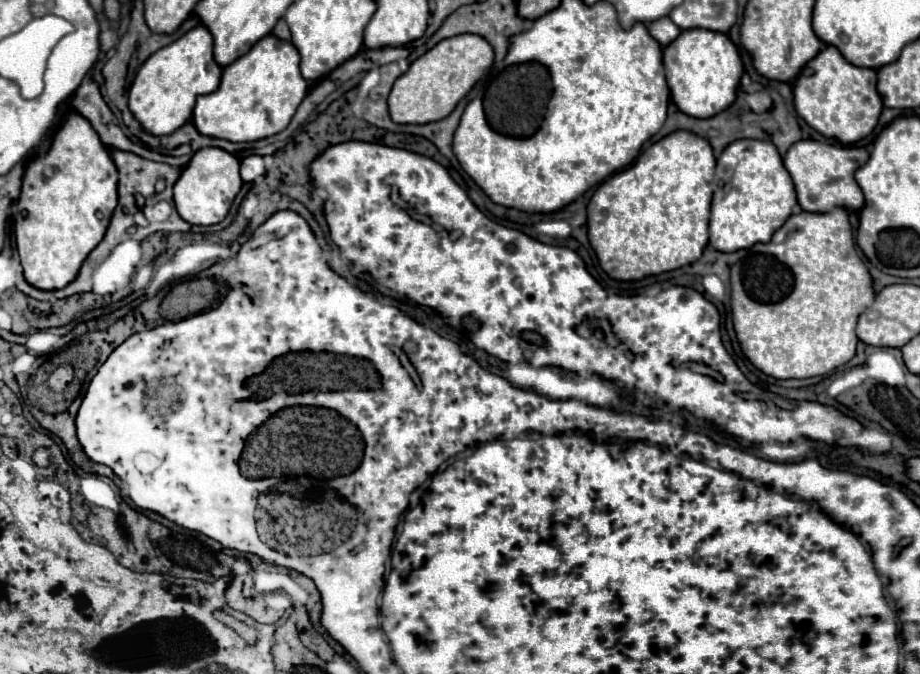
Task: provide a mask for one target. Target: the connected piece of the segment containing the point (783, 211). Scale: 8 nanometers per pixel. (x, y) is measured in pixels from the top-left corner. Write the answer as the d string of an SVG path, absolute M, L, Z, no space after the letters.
M739 139L733 141L717 161L717 187L713 191L711 221L709 221L709 243L721 253L733 253L749 249L755 243L769 243L773 233L787 221L797 205L795 187L787 169L783 167L781 155L771 141Z

